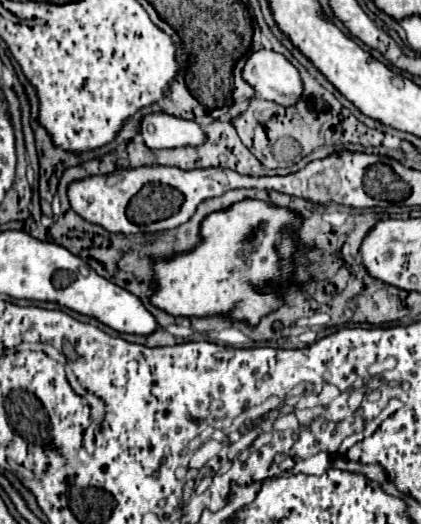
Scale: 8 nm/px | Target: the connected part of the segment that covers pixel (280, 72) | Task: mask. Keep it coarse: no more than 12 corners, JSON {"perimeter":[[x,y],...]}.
{"perimeter":[[272,49],[250,53],[242,77],[282,107],[304,91],[298,69]]}

